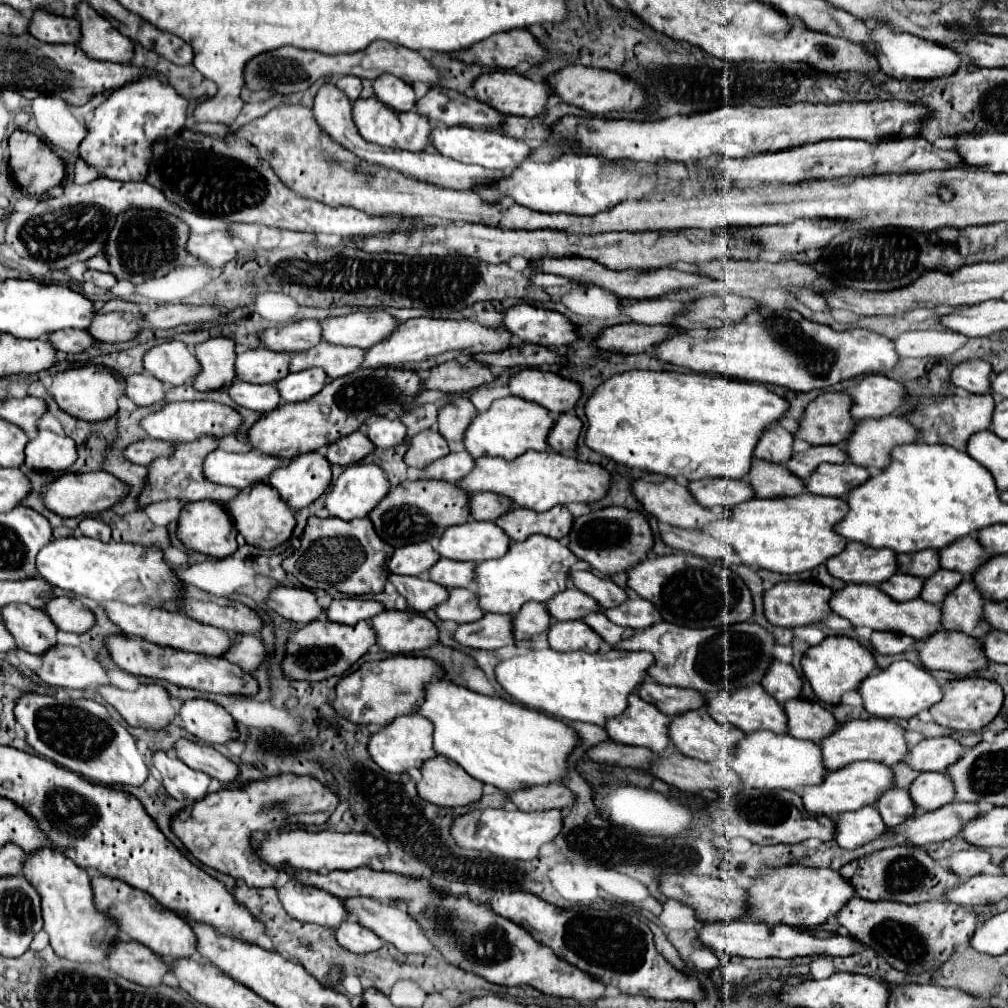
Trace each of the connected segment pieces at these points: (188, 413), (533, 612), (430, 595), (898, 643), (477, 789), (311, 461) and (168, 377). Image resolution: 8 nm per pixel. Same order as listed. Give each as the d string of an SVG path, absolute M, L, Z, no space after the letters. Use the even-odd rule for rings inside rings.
M176 401L176 403L166 403L158 411L152 411L146 417L142 417L140 427L152 439L196 441L202 435L224 437L228 433L234 433L238 429L238 425L240 425L240 419L242 417L234 409L230 409L228 405L214 403L214 401Z
M528 601L524 607L512 617L512 633L514 639L530 639L532 635L546 631L550 625L550 615L544 609L544 603Z
M388 575L388 581L396 587L400 595L406 597L408 609L416 613L424 613L428 609L434 609L440 605L448 591L442 585L436 585L428 581L426 577L404 577L404 575Z
M874 631L872 637L870 637L870 643L880 655L896 655L896 653L902 653L908 647L912 647L916 641L908 635L902 635L902 633Z
M446 757L428 759L420 773L422 779L416 783L418 795L432 805L458 807L474 803L482 795L482 783Z
M302 453L272 471L268 481L292 509L302 509L328 489L332 471L322 453Z
M164 341L146 351L144 369L162 383L184 385L192 381L200 365L182 341Z

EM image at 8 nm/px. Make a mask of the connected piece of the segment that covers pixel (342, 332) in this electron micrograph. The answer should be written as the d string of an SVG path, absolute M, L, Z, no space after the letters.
M356 311L320 321L322 339L332 345L368 349L394 331L394 319L386 311Z

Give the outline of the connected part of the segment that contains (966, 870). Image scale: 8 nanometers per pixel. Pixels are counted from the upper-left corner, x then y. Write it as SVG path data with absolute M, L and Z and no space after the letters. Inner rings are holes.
M966 849L966 851L956 851L946 859L948 871L956 873L960 879L968 879L972 875L982 873L990 865L990 855L982 849Z

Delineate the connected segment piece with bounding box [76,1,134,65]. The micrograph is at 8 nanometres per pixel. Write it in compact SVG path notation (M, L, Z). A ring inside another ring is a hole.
M88 1L78 5L78 21L82 25L82 39L78 47L92 59L128 65L134 57L134 43L116 31L108 19L100 17Z

